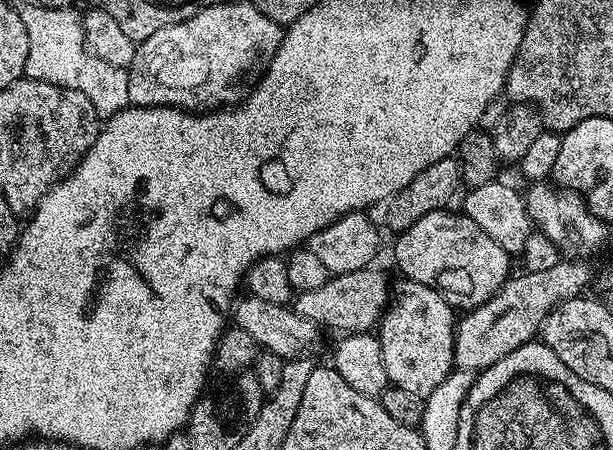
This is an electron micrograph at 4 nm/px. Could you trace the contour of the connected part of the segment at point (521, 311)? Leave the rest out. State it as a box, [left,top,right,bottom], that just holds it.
[454,259,594,374]

